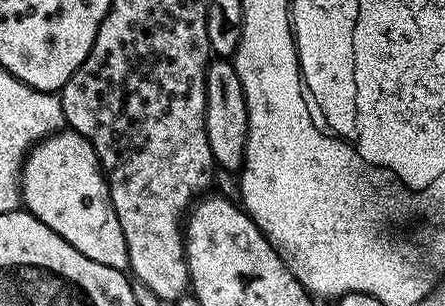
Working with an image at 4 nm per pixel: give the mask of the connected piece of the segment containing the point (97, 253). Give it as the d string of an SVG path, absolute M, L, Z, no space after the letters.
M61 131L50 134L44 141L36 142L35 149L28 155L24 163L24 172L20 175L22 186L22 205L50 231L62 235L66 243L70 243L86 259L94 259L94 263L102 263L106 267L124 271L128 269L128 248L126 235L122 235L122 223L118 223L118 215L114 211L114 203L110 199L108 178L100 168L100 160L91 143L81 133Z

